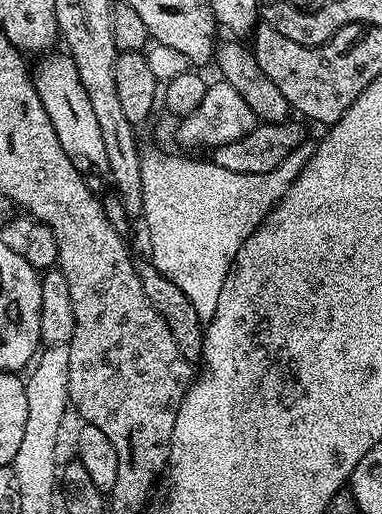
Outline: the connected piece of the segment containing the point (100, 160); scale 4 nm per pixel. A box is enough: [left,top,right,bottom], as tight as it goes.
[33,55,107,178]

